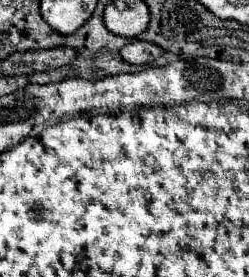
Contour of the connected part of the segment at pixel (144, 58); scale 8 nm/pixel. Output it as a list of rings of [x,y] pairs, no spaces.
[[[133,40],[119,52],[119,56],[129,64],[151,64],[159,54],[163,54],[159,46],[143,40]]]

